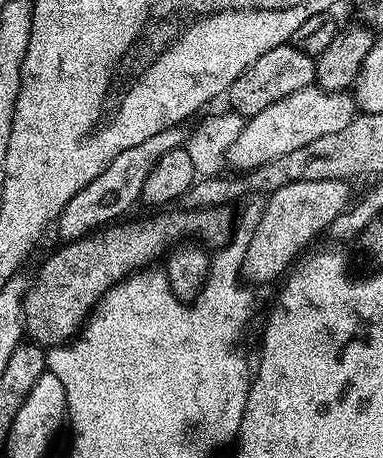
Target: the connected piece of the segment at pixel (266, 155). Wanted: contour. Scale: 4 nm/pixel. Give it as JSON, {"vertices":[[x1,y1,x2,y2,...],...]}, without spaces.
{"vertices":[[311,85,296,93,288,93,276,105,268,105,261,113,249,116,246,124,241,124,236,138,232,141,228,152,228,160,242,173,249,173,255,167,264,165,276,157,284,157,284,153,292,153,292,149,301,149,328,133,340,133,344,125,354,120,356,104,353,94,346,91,326,92,324,89]]}

